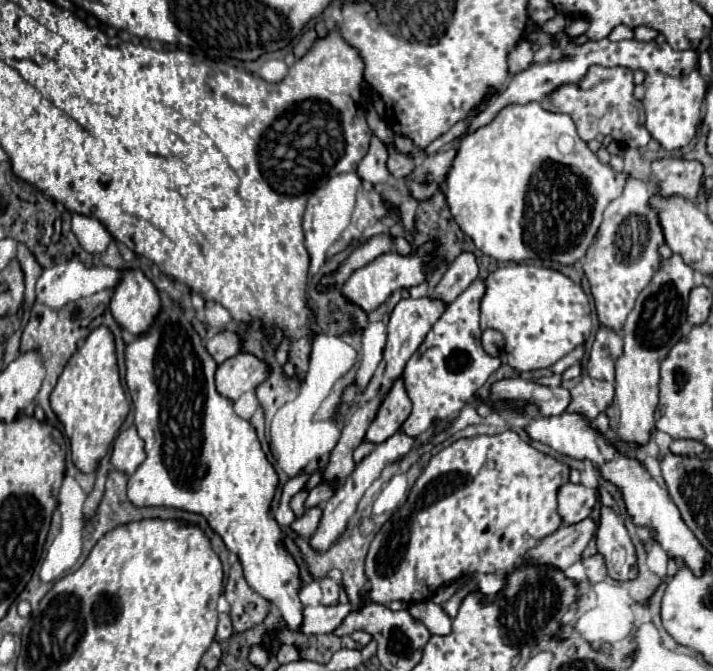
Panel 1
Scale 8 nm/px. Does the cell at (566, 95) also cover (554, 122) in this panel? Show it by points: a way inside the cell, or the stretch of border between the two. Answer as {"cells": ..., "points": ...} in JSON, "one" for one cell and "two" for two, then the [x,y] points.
{"cells":"two","points":[[541,102],[542,107],[546,109],[546,111],[569,115],[576,124],[578,135],[588,144]]}

